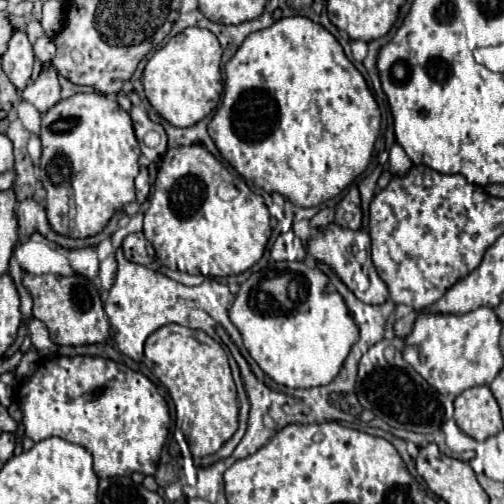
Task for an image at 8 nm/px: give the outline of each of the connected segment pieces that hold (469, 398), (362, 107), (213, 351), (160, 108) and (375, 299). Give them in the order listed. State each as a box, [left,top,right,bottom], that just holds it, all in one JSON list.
[[453,386,503,442],[209,16,381,208],[145,324,237,458],[143,28,223,128],[357,260,389,304]]

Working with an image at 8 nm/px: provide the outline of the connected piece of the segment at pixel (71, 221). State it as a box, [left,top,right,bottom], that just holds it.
[41,94,139,238]

